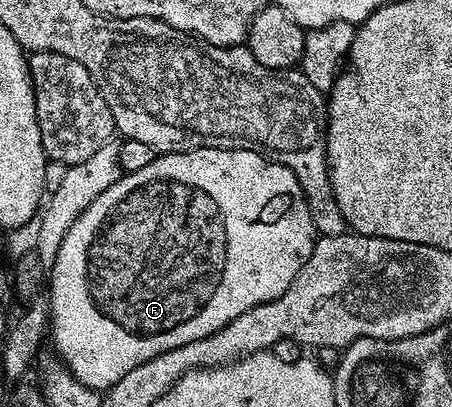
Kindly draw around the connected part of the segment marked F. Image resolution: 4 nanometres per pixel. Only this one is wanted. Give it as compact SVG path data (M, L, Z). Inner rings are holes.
M198 148L192 152L168 152L156 155L142 170L123 174L103 194L98 194L88 208L68 228L64 242L57 251L56 260L49 267L50 325L49 340L55 343L59 356L68 371L84 386L106 390L121 382L133 366L165 354L165 350L177 350L185 342L197 342L197 338L209 338L217 330L229 326L233 318L241 318L245 310L273 302L289 290L293 278L309 262L317 233L313 226L307 199L299 185L299 179L276 160L268 160L262 152L244 148Z

